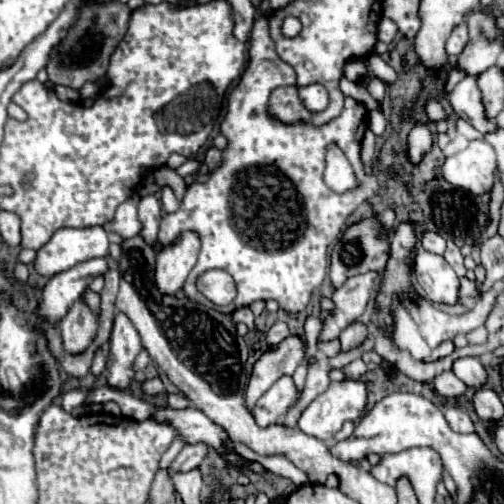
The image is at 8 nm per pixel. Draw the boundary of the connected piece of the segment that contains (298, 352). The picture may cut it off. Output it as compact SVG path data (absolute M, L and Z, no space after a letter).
M289 334L277 346L269 346L253 366L247 390L245 408L251 410L255 402L281 378L291 376L305 356L305 340L297 334Z

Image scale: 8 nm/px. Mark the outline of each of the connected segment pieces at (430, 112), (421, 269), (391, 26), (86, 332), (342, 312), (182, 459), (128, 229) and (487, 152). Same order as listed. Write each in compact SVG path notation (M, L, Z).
M428 99L424 105L424 110L427 113L428 118L432 122L437 122L443 120L447 117L441 103L435 99Z
M419 248L413 262L413 278L419 292L427 296L431 302L443 304L457 302L459 278L443 256Z
M381 18L381 22L379 22L379 26L377 26L377 38L381 40L381 42L385 42L385 44L389 44L389 42L393 42L395 40L395 36L397 36L397 24L391 20L391 18Z
M79 298L69 308L69 312L61 318L59 328L63 334L65 350L71 354L77 354L77 352L83 352L89 346L89 342L93 340L95 330L97 330L97 316L87 306L87 302L83 298Z
M367 272L349 278L341 288L337 288L333 294L337 310L329 314L327 320L323 322L319 340L333 340L341 334L343 328L355 322L365 312L367 302L373 298L377 282L379 282L379 272Z
M187 444L181 452L179 452L179 456L173 460L173 464L171 464L171 468L173 470L191 470L191 468L195 468L195 466L199 466L201 464L201 460L207 456L211 452L211 448L207 446L207 444Z
M133 194L131 198L128 198L117 210L115 210L115 216L113 220L109 220L105 224L105 228L109 232L117 232L119 236L123 238L133 238L137 236L141 230L143 230L143 224L139 222L137 218L137 203L139 203L141 197L137 194Z
M471 140L469 146L449 156L441 166L441 176L471 194L491 192L493 172L497 168L495 150L485 140Z

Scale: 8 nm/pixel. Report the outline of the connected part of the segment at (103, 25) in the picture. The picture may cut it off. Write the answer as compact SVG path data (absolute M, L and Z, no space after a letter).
M113 2L113 6L101 6L101 4L83 6L77 26L73 26L65 42L61 42L57 50L53 50L53 58L49 60L49 66L47 66L49 82L79 90L85 82L103 78L107 74L109 58L113 50L127 34L129 18L131 18L131 10L129 6L123 6L121 2Z

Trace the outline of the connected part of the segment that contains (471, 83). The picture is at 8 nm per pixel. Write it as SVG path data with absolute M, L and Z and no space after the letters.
M465 76L451 92L451 106L457 112L459 118L473 124L481 134L487 134L489 130L495 130L495 122L487 120L483 116L483 104L481 104L481 92L477 90L475 76Z

